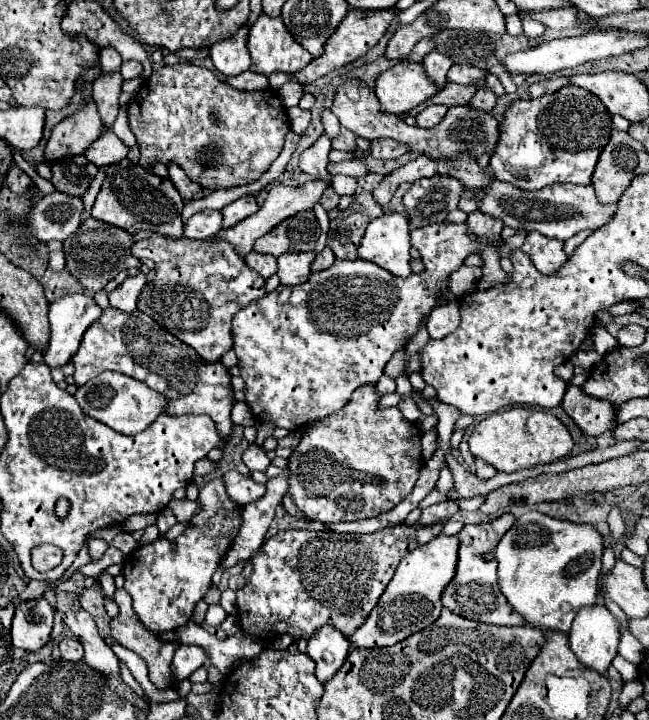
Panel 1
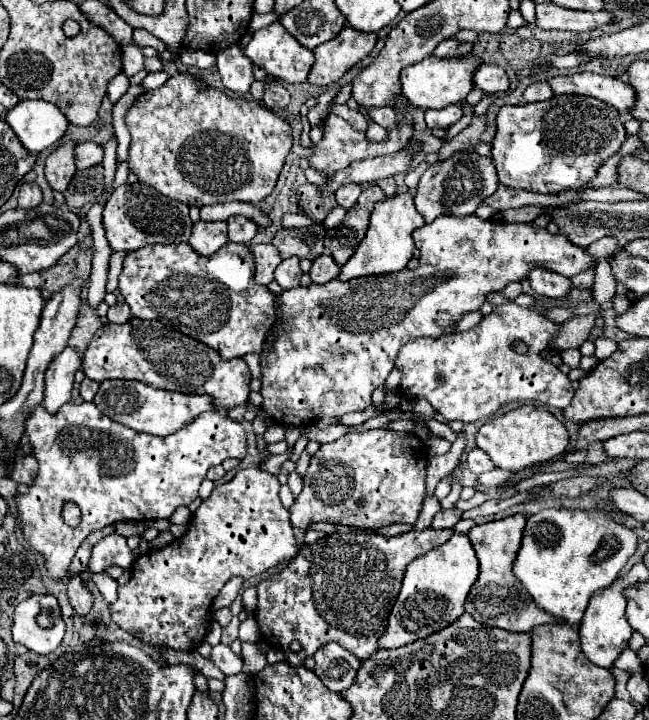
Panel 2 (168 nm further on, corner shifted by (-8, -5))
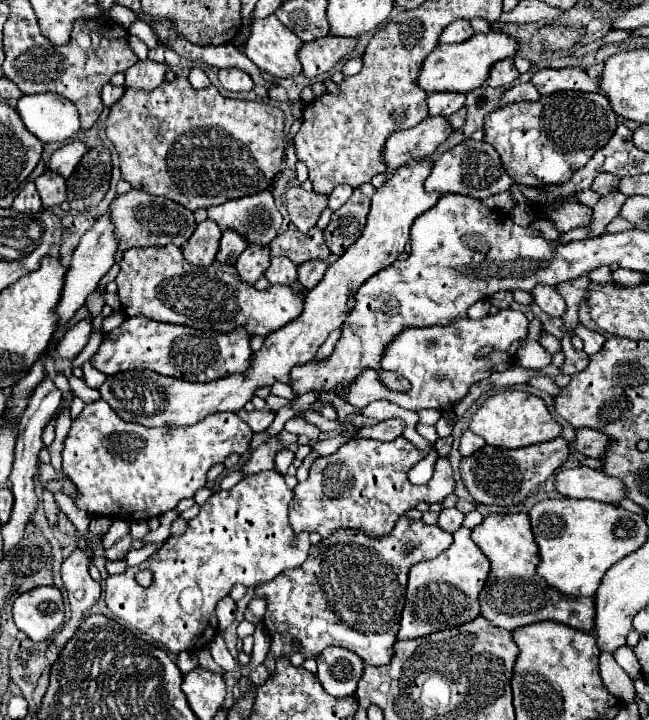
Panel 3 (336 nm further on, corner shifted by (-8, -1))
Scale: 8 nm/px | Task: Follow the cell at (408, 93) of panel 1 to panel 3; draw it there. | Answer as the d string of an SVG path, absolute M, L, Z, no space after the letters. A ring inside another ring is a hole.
M487 31L487 33L475 33L471 39L457 43L457 45L437 45L427 59L423 61L421 73L419 73L419 85L427 91L459 91L469 93L481 85L485 85L489 71L493 63L501 59L513 59L519 49L519 41L515 37L503 33L503 31Z

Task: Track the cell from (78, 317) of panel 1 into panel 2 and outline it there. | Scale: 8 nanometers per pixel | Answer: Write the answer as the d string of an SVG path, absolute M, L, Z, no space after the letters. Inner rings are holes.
M67 345L45 371L45 399L43 405L49 413L55 413L63 403L67 403L73 389L75 371L81 369L81 357L75 347Z

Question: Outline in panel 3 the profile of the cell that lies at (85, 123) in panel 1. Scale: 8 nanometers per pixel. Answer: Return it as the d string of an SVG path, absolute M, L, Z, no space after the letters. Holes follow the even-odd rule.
M47 171L41 177L37 177L35 185L37 185L39 197L41 197L45 209L61 205L65 201L65 179L61 175Z

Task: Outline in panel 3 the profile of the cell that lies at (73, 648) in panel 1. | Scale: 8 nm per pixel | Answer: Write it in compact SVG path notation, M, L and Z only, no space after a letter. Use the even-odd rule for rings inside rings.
M115 519L113 525L109 527L109 531L105 533L105 539L103 539L103 547L109 549L117 539L121 539L125 533L129 533L129 523L125 519Z

